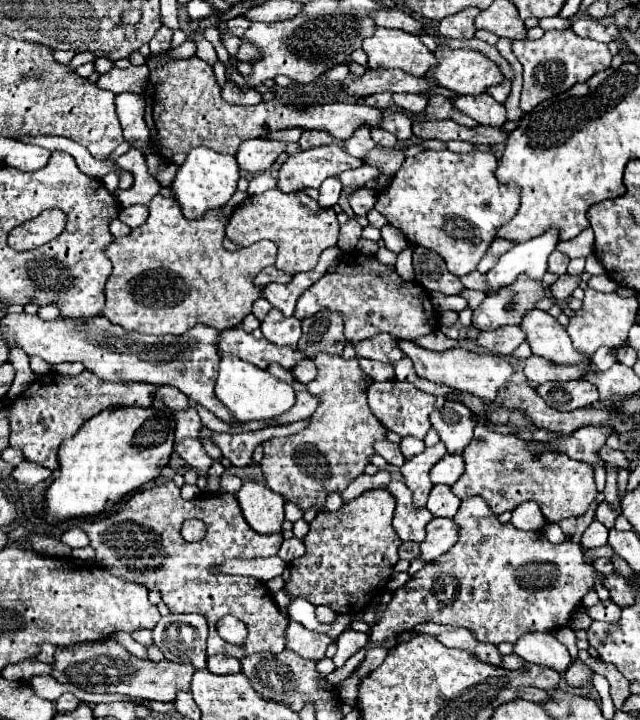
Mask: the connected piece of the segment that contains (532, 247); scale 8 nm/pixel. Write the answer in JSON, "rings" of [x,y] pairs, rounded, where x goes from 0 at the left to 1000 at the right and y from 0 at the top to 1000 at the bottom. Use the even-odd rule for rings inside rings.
{"rings":[[[863,315],[853,324],[800,343],[794,351],[781,357],[775,371],[763,379],[766,404],[775,407],[781,399],[803,393],[809,382],[847,388],[847,382],[856,374],[856,357],[869,346],[872,335],[875,324],[869,315]]]}

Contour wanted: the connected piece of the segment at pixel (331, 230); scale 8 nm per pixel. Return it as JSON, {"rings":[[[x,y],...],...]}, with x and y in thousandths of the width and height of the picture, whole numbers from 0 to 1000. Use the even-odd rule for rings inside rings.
{"rings":[[[419,263],[381,276],[353,313],[353,329],[372,343],[388,343],[406,332],[422,332],[434,343],[431,371],[450,379],[469,379],[494,371],[500,351],[528,335],[528,304],[522,290],[500,290],[478,268],[441,268]]]}

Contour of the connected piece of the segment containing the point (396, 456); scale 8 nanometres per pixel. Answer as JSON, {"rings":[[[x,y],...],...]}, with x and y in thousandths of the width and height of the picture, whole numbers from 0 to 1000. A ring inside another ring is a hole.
{"rings":[[[606,610],[588,613],[588,629],[597,632],[597,635],[603,638],[603,643],[609,643],[609,646],[628,649],[628,643],[631,643],[631,632],[625,629],[622,618],[619,618],[619,615],[609,615]]]}

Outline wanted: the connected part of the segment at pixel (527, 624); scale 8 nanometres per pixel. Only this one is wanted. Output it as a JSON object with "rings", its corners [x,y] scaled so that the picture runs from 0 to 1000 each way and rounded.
{"rings":[[[750,690],[725,693],[709,721],[713,729],[719,729],[719,746],[713,757],[681,779],[666,782],[647,801],[641,801],[622,821],[616,821],[609,838],[581,843],[588,849],[588,865],[578,874],[575,899],[591,899],[603,885],[625,882],[641,876],[641,871],[650,865],[666,863],[728,871],[744,888],[769,896],[784,890],[806,893],[822,879],[881,871],[909,829],[925,821],[925,804],[931,793],[925,785],[913,782],[913,771],[903,754],[884,751],[878,757],[866,757],[850,746],[847,738],[813,738],[800,726],[784,729]]]}

